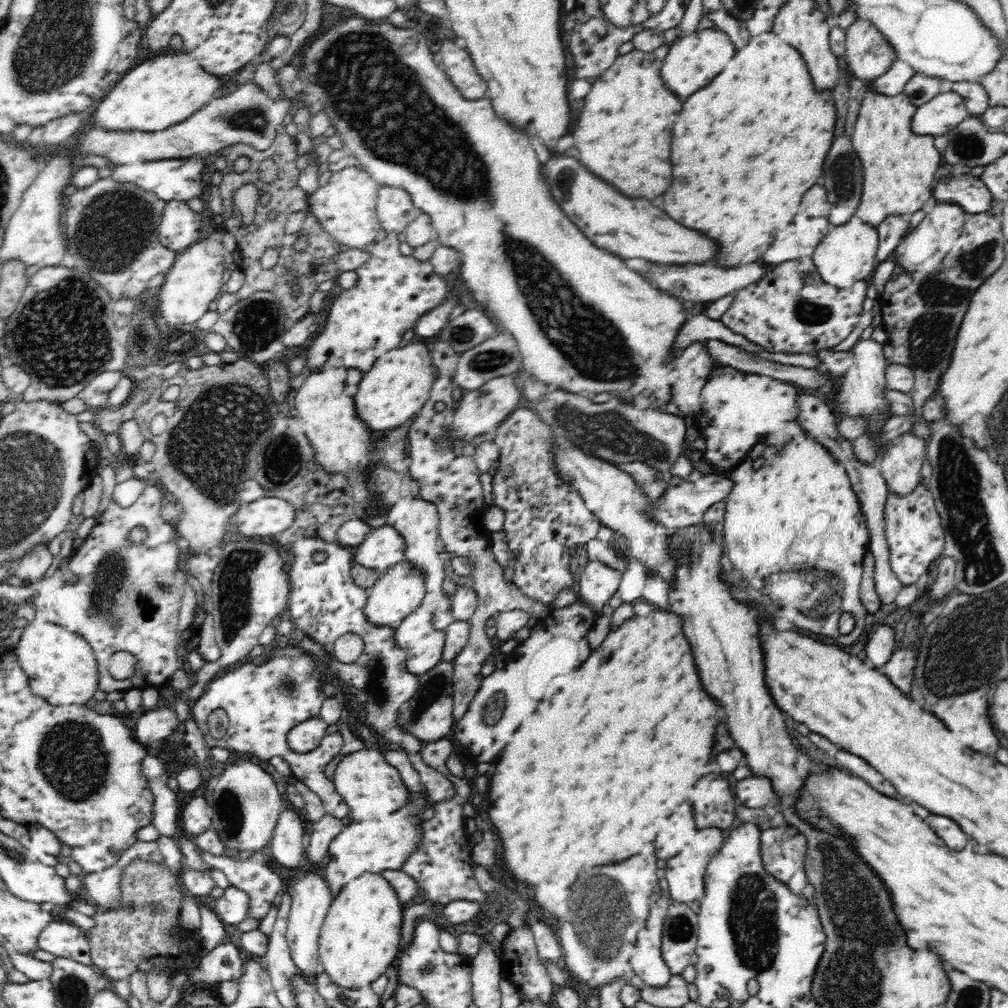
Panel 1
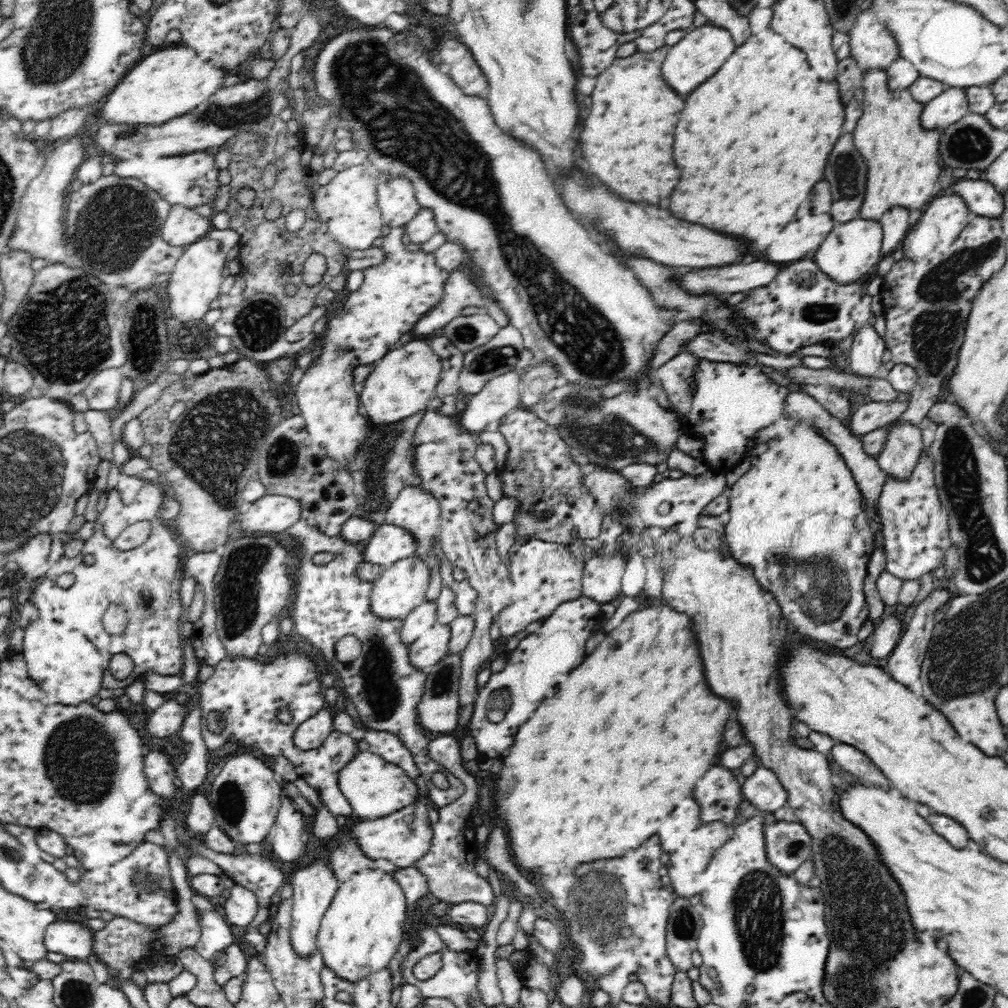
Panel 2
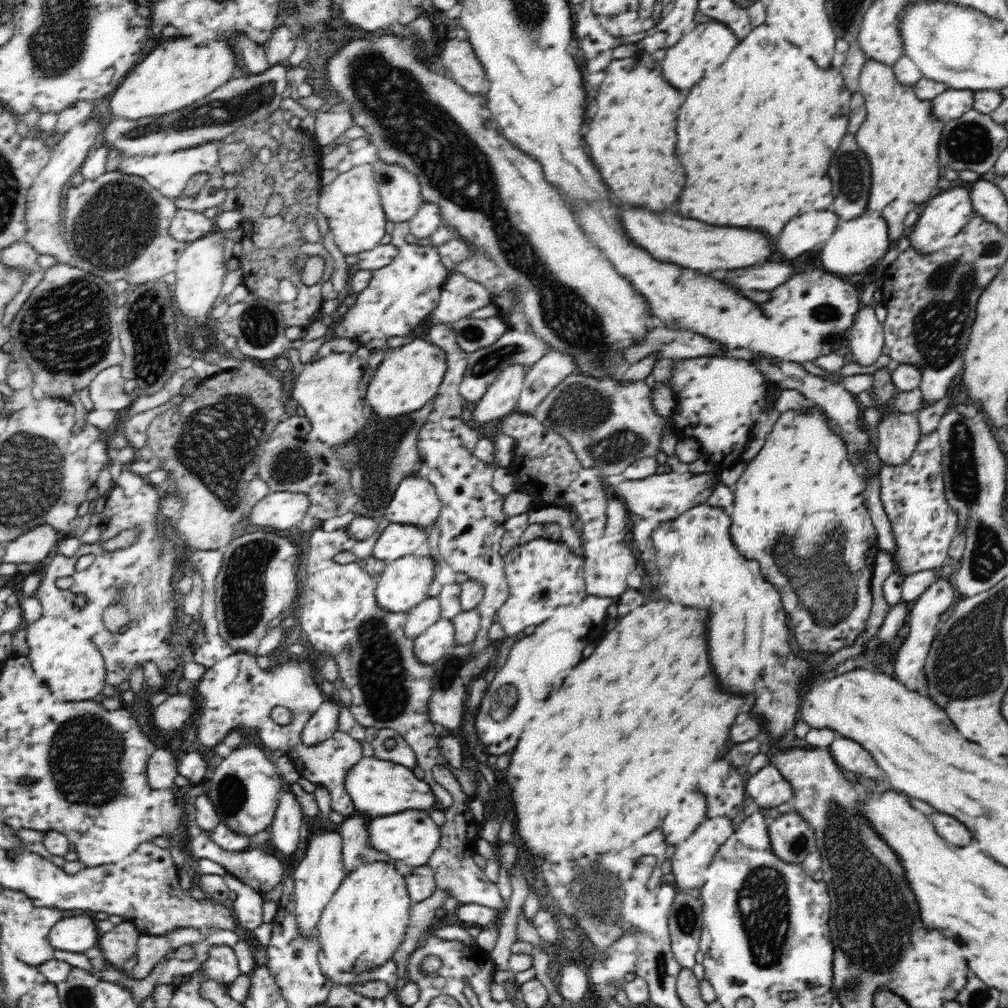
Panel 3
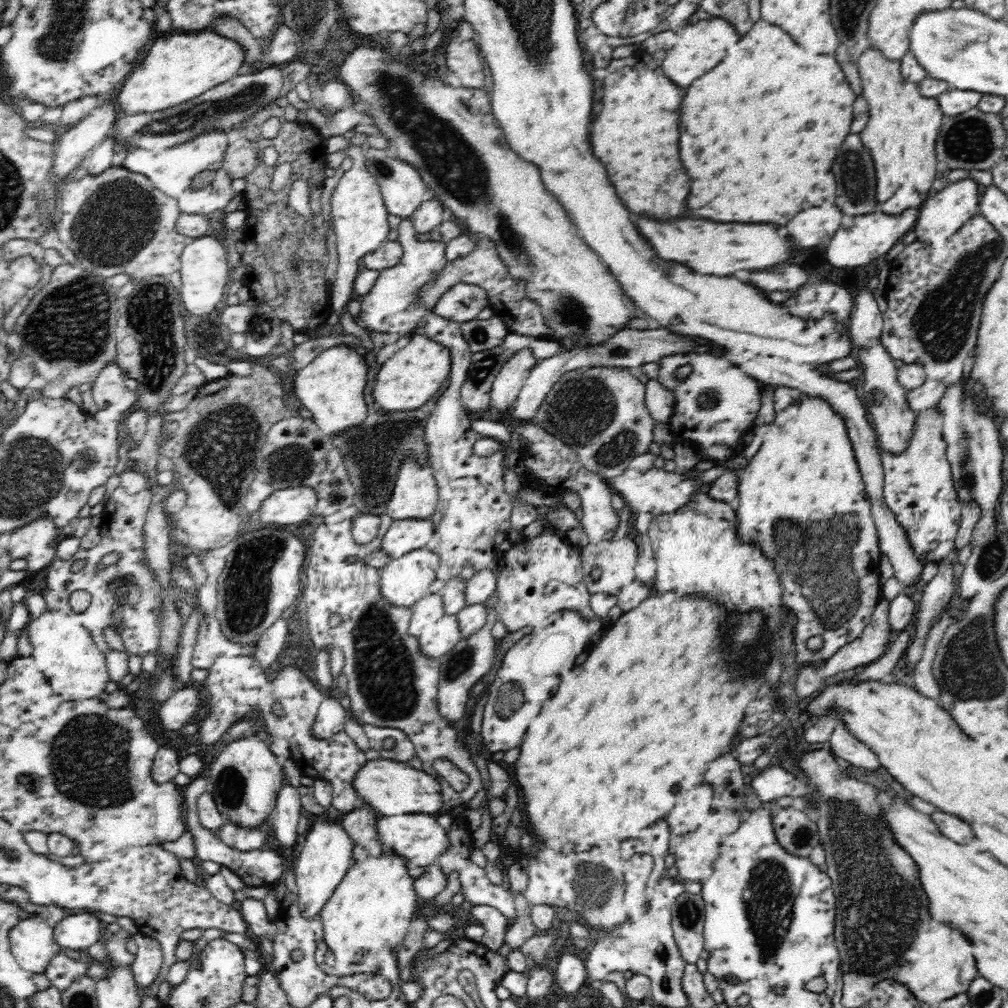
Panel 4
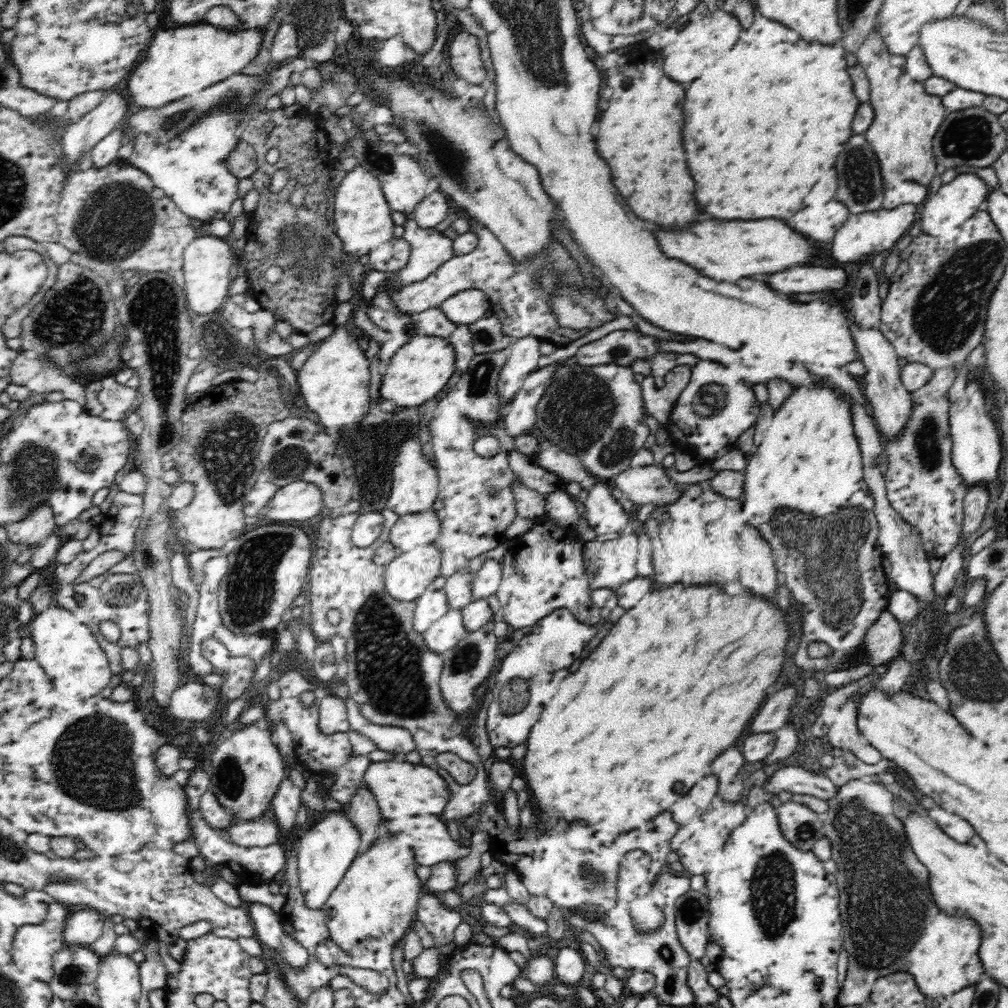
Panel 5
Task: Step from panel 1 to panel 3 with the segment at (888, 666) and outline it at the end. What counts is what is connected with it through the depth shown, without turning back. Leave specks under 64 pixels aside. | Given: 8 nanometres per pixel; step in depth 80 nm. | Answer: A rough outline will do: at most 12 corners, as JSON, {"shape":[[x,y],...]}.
{"shape":[[946,574],[910,612],[892,672],[908,690],[928,656],[938,616],[959,597]]}

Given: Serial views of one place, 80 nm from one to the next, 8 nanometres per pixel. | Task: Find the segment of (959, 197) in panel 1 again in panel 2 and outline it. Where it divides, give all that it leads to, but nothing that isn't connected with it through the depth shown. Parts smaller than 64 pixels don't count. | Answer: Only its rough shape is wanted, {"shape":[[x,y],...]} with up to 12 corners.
{"shape":[[961,175],[939,195],[962,197],[972,216],[1001,218],[992,183]]}

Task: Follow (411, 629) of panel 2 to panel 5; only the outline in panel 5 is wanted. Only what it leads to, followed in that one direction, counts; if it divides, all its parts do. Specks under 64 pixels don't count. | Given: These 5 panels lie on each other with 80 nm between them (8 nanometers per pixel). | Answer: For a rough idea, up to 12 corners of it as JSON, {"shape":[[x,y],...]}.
{"shape":[[443,590],[415,600],[412,627],[424,633],[448,612]]}

